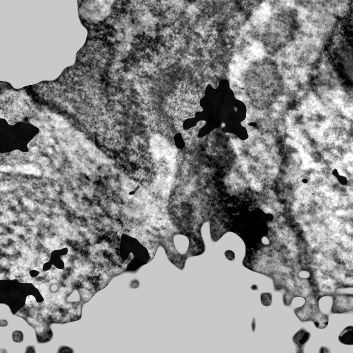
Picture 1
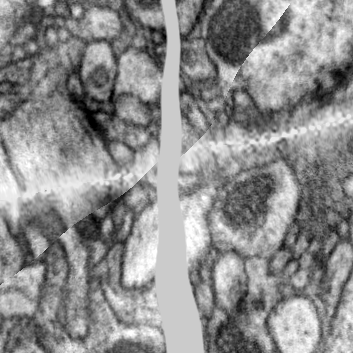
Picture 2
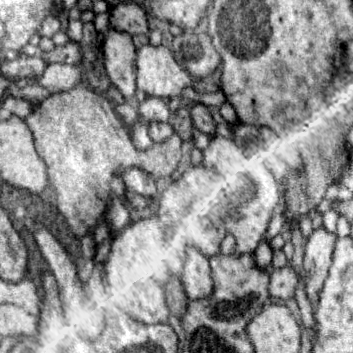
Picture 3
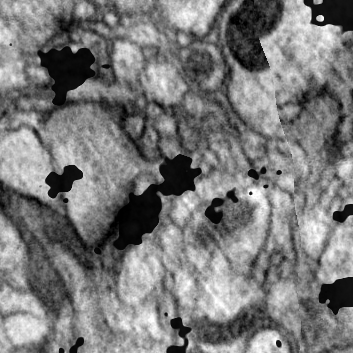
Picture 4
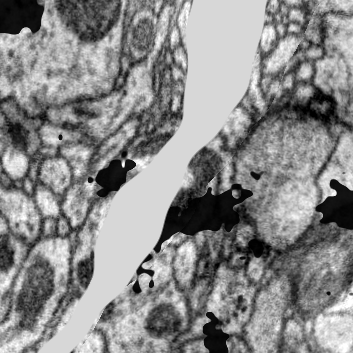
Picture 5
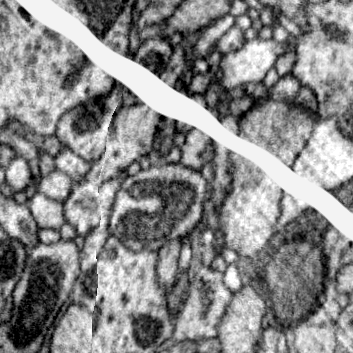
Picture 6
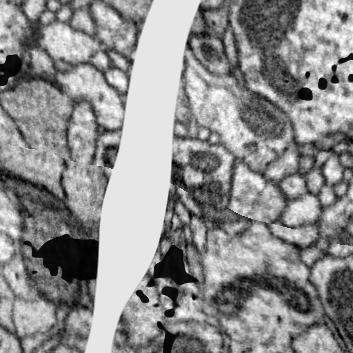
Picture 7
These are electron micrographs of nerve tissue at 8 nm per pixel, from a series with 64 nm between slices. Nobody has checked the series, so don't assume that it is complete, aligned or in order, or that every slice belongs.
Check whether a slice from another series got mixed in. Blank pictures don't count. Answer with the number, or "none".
1

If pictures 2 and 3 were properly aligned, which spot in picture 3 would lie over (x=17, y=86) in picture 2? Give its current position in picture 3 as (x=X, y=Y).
(x=44, y=78)

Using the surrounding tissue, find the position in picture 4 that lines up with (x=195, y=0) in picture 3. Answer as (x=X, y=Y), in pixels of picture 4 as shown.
(x=204, y=10)

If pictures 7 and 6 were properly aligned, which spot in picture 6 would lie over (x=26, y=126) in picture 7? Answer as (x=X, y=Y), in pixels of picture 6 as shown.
(x=289, y=149)

